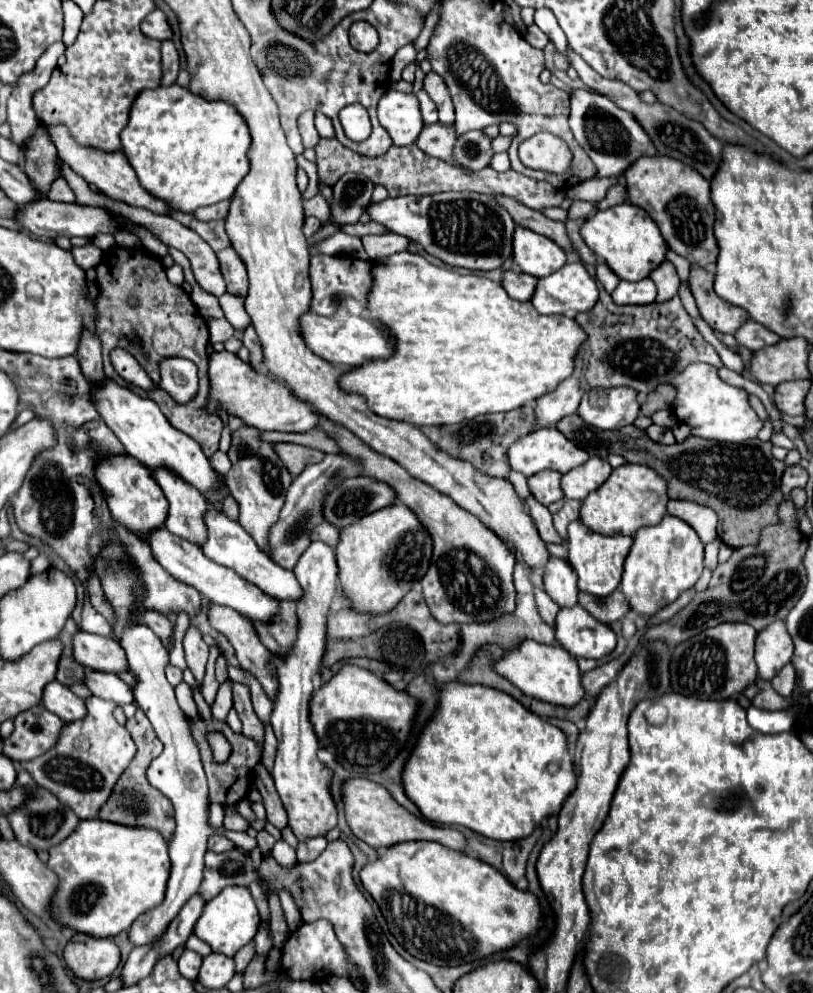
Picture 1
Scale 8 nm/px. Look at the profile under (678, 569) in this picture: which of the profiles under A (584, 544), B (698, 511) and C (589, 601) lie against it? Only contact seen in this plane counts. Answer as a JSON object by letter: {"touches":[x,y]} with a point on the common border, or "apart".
{"A":{"touches":[624,561]},"B":{"touches":[690,526]},"C":{"touches":[625,597]}}

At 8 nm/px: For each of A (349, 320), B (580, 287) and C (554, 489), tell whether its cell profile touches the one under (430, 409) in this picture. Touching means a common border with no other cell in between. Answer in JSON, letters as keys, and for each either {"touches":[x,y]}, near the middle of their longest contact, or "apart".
{"A":{"touches":[366,306]},"B":{"touches":[548,314]},"C":"apart"}

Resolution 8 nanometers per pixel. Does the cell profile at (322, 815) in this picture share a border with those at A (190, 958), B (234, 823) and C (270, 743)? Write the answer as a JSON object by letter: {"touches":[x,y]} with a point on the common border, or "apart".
{"A":"apart","B":"apart","C":{"touches":[276,746]}}

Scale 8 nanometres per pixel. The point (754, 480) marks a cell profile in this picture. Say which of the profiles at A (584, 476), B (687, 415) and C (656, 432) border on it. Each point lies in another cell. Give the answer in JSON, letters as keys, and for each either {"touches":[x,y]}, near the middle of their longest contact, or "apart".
{"A":{"touches":[599,456]},"B":{"touches":[721,441]},"C":{"touches":[657,441]}}

